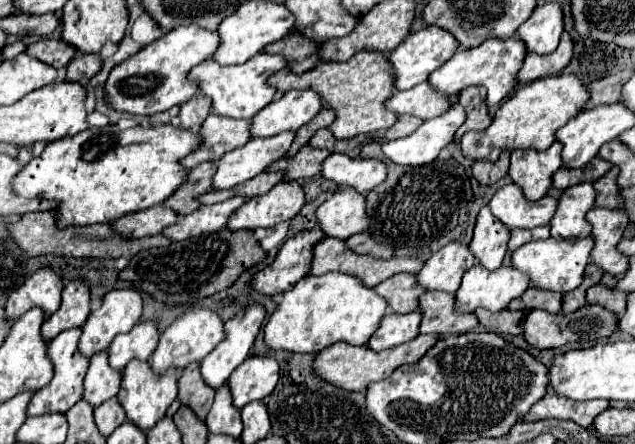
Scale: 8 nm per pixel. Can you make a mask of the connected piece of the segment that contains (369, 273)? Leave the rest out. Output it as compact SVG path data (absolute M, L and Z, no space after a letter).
M324 239L320 241L318 245L314 245L312 249L312 263L310 263L310 273L308 277L316 277L316 275L326 275L330 271L340 271L340 273L348 273L348 275L356 275L360 277L360 281L364 281L364 285L368 287L374 287L378 283L382 283L384 279L392 277L394 273L400 273L400 271L406 271L406 273L418 273L422 269L422 261L416 259L416 257L392 257L388 261L384 259L374 259L370 255L356 255L352 253L344 241L338 241L338 239Z

